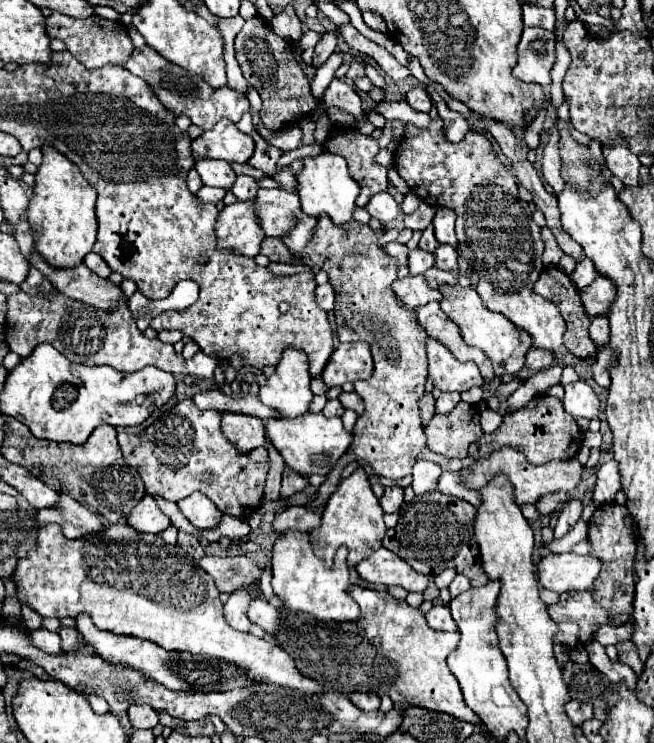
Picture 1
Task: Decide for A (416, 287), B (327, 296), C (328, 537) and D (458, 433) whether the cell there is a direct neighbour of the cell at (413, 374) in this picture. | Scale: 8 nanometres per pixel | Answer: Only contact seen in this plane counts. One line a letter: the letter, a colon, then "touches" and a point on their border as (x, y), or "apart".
A: touches (398, 298)
B: touches (334, 296)
C: touches (330, 496)
D: touches (425, 437)

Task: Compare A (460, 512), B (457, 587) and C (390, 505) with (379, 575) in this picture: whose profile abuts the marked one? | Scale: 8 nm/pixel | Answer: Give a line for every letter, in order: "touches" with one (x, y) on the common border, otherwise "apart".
A: touches (405, 561)
B: apart
C: apart

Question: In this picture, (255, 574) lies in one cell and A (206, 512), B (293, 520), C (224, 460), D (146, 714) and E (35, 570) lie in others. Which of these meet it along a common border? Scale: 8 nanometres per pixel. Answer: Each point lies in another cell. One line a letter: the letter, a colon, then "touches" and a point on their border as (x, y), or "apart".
A: apart
B: apart
C: apart
D: apart
E: touches (210, 575)

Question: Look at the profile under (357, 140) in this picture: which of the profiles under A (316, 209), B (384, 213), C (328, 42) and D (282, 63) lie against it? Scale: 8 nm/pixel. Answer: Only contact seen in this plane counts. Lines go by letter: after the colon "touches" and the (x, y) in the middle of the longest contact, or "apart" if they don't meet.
A: touches (348, 171)
B: touches (375, 195)
C: apart
D: apart

